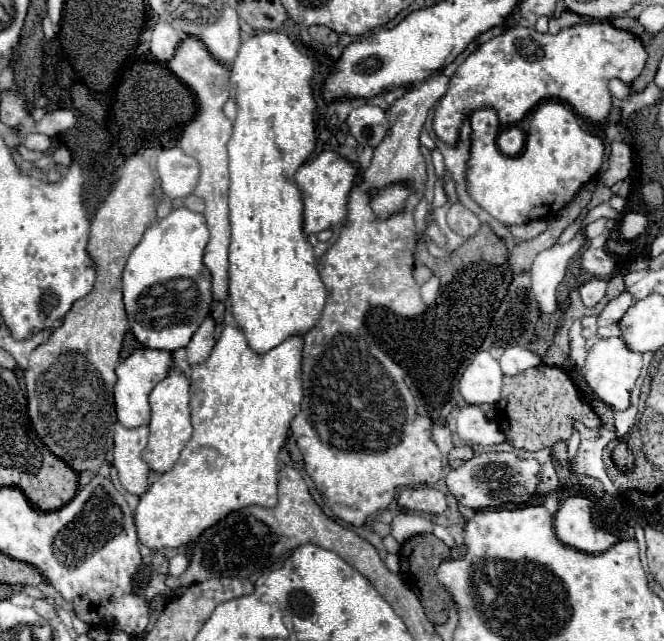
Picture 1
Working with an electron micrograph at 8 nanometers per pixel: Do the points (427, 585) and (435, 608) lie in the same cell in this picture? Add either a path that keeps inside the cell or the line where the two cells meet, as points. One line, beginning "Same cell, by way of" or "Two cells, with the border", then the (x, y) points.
Same cell, by way of (435, 597)

